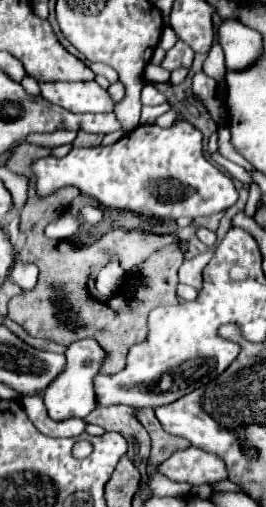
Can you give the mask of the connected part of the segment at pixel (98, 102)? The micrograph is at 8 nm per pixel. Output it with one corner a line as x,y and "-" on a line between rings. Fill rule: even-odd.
96,81
40,83
42,97
72,113
108,113
114,107
110,95

